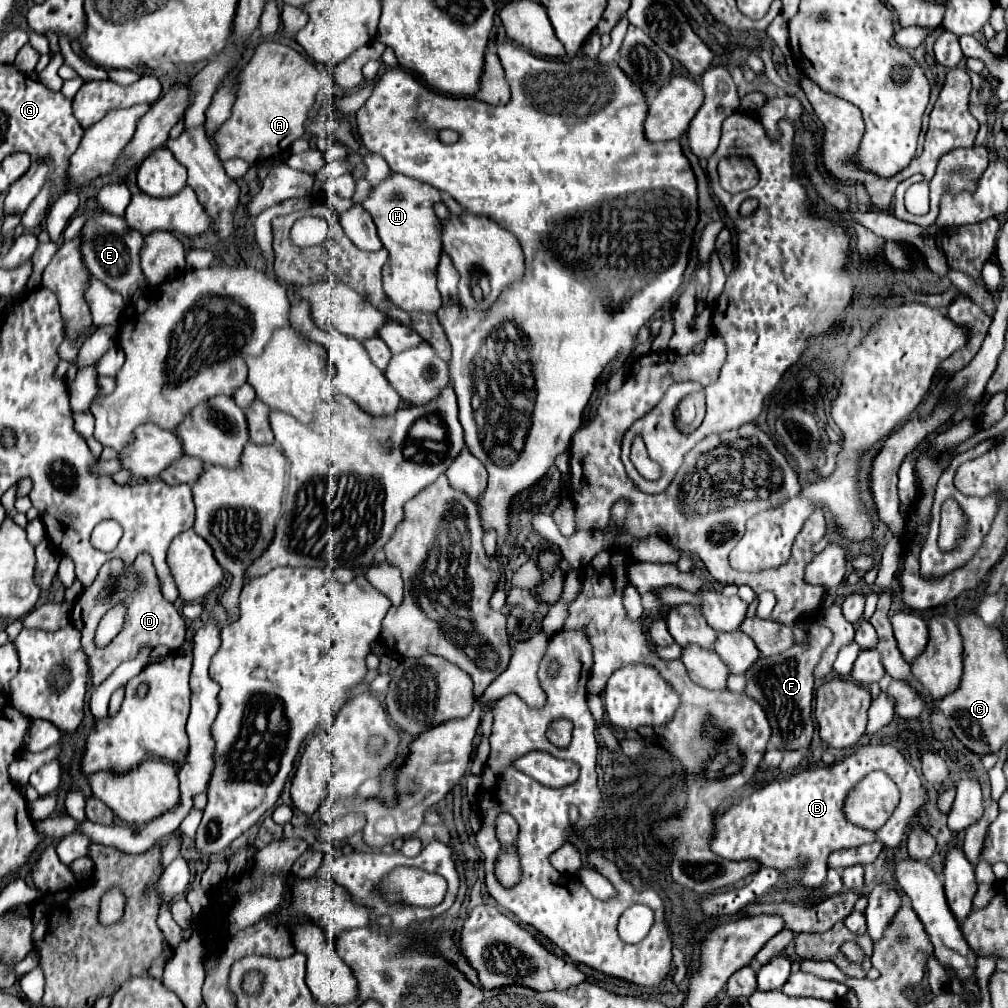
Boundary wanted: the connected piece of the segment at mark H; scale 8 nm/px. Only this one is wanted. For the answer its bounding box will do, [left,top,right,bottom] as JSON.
[363,172,441,312]

